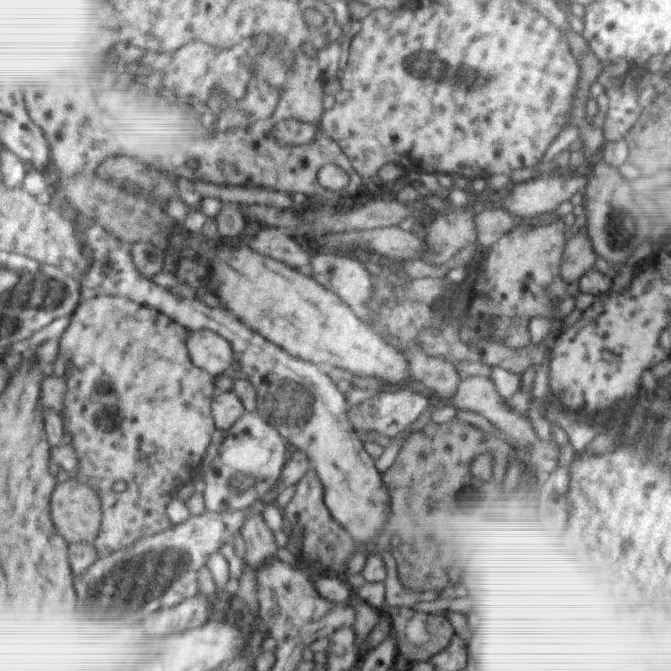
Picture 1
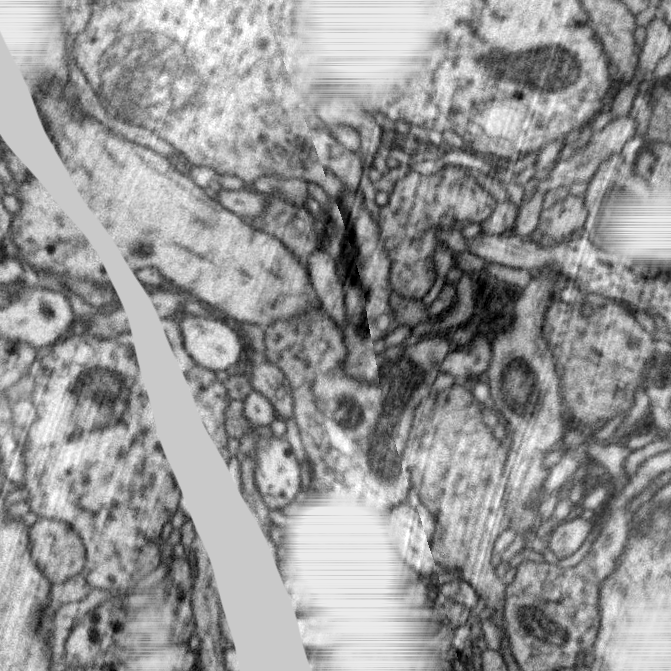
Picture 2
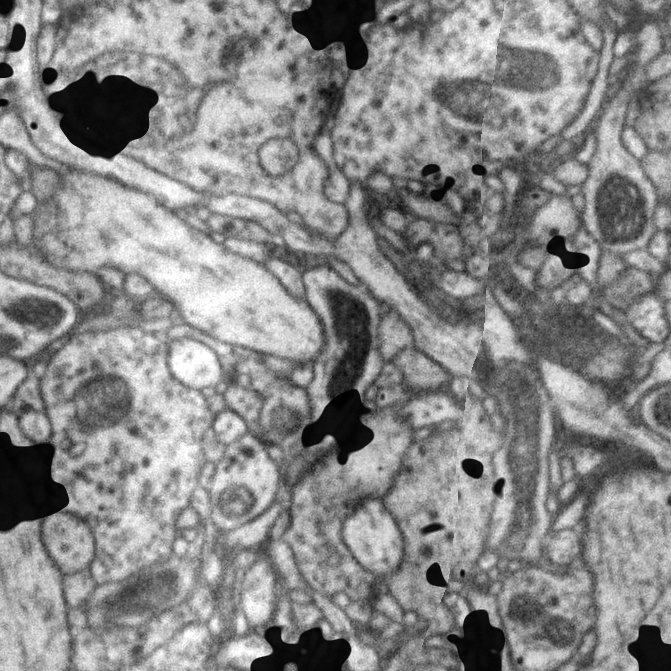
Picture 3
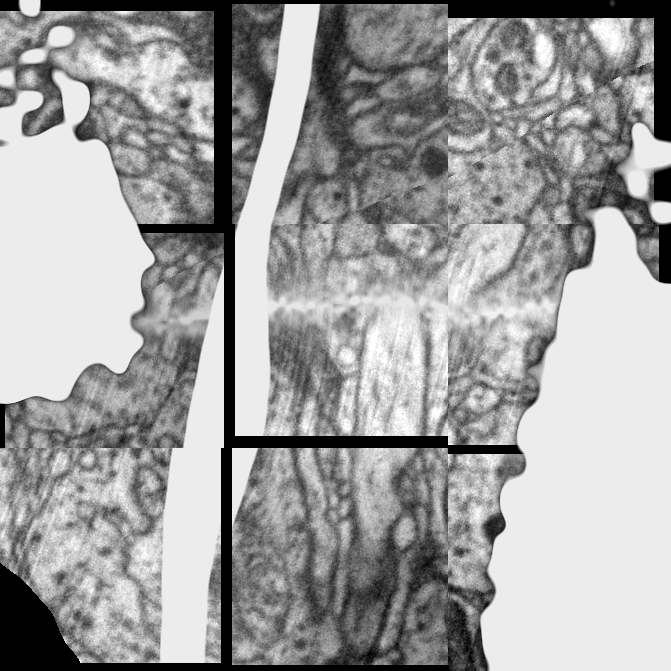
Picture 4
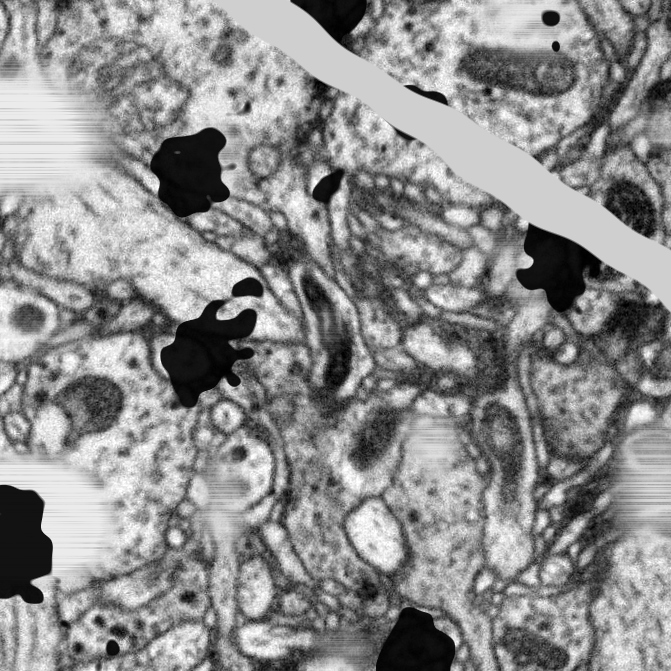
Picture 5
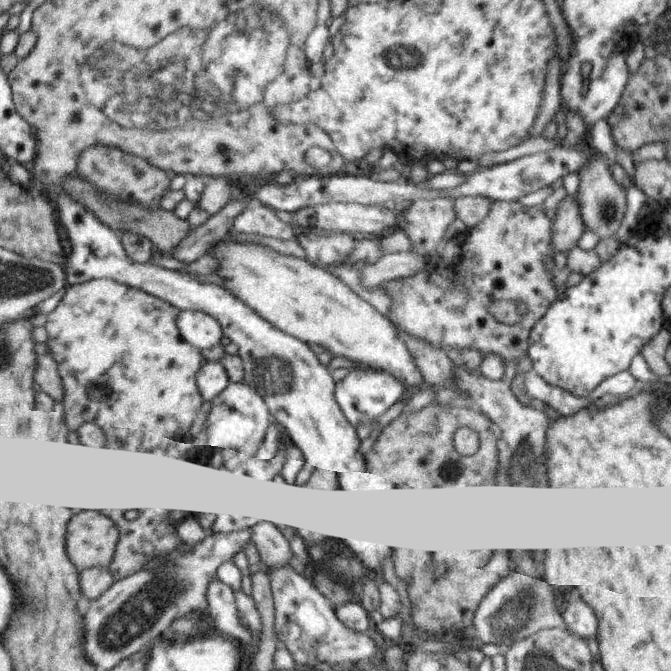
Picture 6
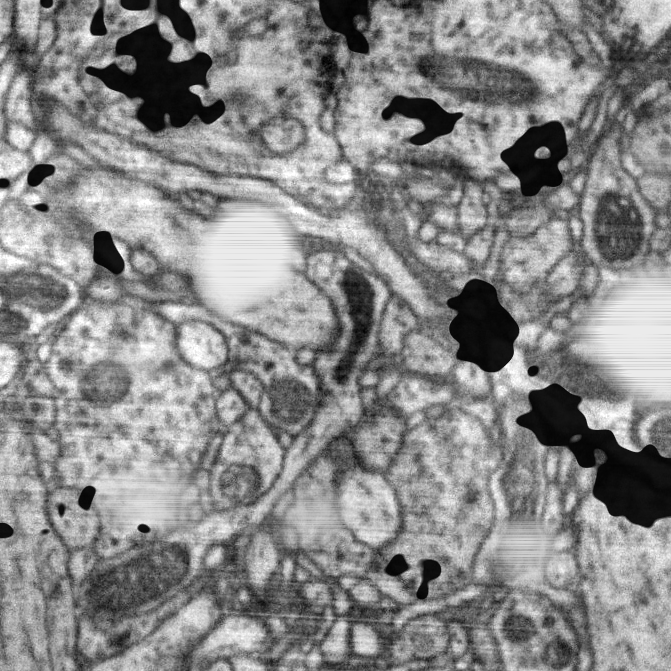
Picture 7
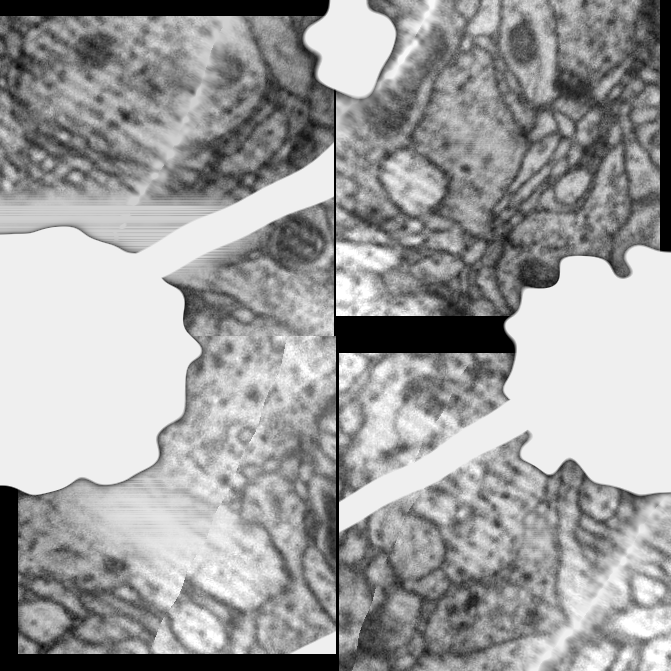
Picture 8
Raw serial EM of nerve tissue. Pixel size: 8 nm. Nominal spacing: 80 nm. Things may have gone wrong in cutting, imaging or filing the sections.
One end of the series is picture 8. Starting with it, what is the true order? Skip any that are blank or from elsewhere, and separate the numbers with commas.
8, 2, 5, 3, 7, 4, 1, 6

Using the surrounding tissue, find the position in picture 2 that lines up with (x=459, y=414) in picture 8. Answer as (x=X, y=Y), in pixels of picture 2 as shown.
(x=112, y=445)

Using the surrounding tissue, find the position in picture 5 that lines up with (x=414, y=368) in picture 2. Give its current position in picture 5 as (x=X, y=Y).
(x=400, y=404)

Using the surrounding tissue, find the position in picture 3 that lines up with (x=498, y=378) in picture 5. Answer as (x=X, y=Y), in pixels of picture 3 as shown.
(x=518, y=333)

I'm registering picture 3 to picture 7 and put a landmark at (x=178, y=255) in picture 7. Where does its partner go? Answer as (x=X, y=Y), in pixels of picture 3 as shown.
(x=175, y=276)

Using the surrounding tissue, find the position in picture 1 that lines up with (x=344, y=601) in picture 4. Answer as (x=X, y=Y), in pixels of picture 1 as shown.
(x=105, y=176)

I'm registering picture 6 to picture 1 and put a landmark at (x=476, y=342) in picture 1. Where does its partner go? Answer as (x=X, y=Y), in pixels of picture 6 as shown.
(x=462, y=317)

